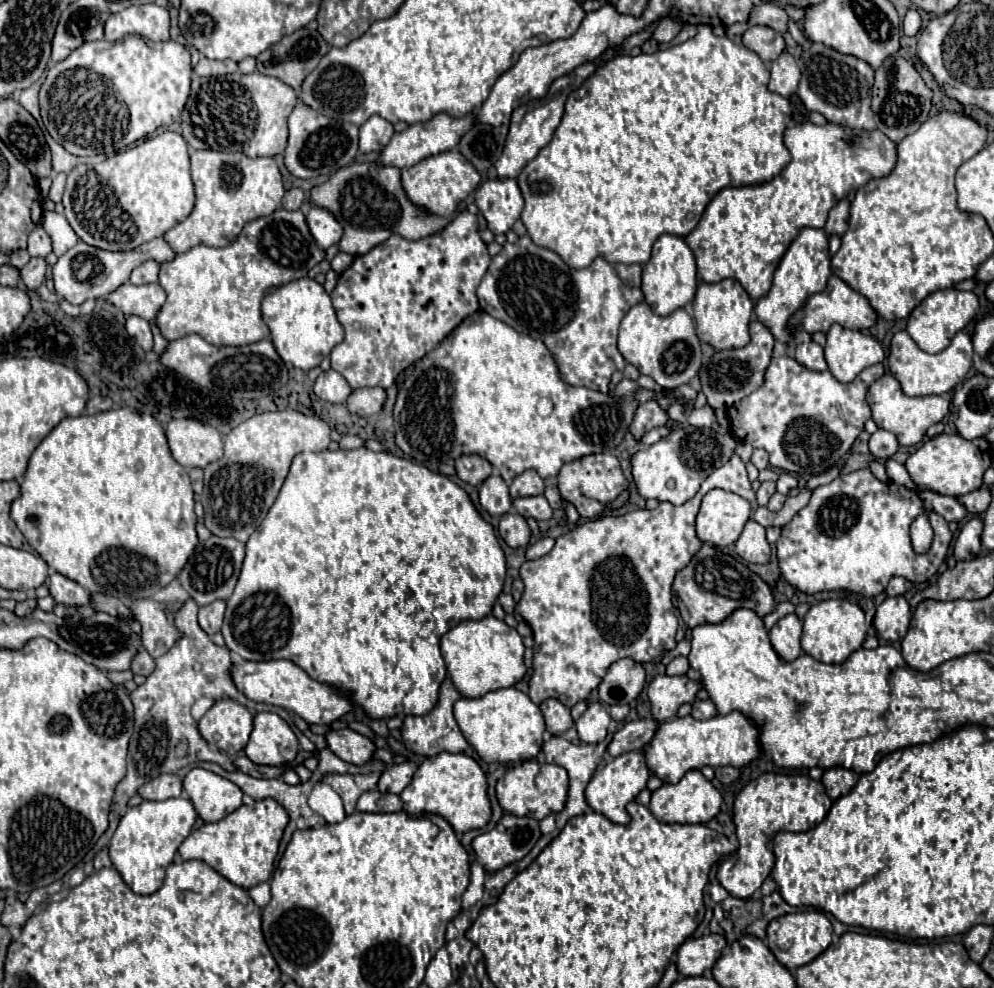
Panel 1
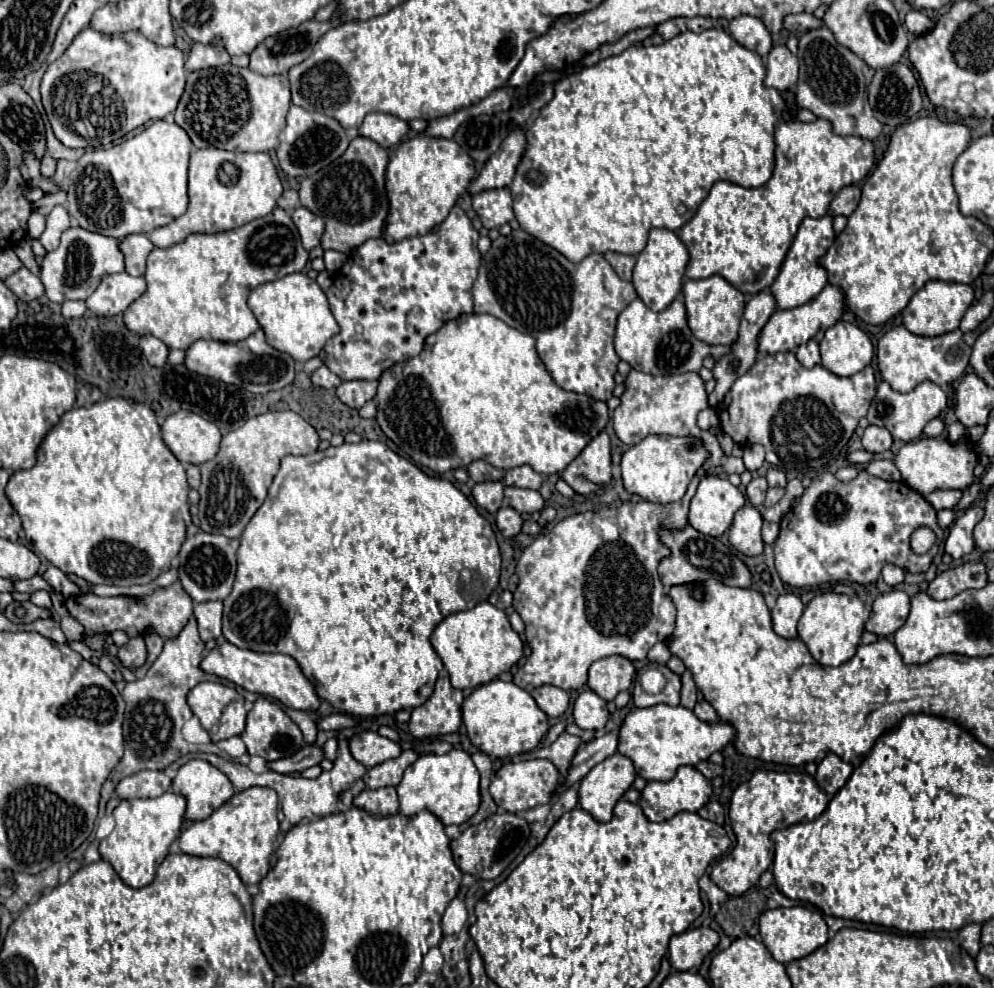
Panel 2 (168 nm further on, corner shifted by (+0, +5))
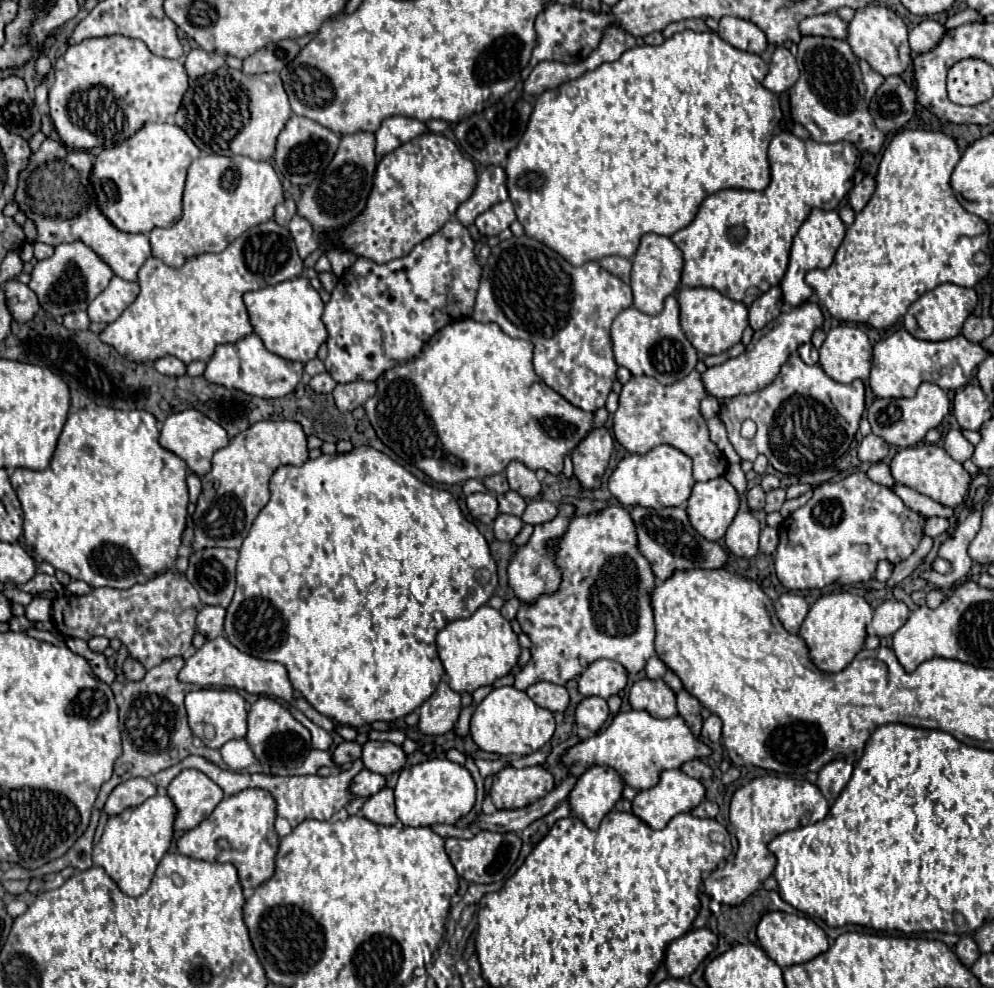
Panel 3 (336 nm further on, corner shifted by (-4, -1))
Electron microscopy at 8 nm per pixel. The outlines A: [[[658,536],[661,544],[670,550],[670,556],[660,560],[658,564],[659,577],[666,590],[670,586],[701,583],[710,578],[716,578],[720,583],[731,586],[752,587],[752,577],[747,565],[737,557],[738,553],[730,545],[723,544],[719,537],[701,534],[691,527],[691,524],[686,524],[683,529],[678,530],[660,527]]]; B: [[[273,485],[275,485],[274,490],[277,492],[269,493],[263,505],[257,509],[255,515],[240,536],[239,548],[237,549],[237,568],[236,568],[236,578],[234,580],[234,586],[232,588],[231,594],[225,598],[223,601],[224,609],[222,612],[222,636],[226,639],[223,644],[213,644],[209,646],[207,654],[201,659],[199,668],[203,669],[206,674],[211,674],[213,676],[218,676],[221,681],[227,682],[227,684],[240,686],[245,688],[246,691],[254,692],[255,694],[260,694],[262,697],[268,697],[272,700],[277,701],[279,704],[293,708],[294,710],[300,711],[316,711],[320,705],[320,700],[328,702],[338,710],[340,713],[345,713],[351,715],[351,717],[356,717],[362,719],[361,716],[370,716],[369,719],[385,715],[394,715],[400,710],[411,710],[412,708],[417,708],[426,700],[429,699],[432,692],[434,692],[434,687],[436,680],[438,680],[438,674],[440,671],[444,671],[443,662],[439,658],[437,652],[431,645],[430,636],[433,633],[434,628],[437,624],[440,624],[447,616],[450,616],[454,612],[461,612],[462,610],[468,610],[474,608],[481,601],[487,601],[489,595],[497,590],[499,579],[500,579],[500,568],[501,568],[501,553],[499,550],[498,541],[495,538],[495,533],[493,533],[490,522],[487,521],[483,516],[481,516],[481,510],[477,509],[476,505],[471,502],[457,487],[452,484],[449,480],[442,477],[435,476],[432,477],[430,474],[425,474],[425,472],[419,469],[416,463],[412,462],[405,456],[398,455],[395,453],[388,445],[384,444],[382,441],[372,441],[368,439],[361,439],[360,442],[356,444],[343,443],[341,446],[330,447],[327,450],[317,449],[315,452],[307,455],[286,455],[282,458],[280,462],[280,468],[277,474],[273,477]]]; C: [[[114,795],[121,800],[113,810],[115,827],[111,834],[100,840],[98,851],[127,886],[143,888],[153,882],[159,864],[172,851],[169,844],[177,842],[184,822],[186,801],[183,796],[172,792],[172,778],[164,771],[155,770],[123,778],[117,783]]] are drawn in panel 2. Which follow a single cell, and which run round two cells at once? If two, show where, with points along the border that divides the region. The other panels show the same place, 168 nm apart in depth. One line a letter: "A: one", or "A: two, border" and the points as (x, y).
A: one
B: two, border (226, 641), (255, 651), (286, 653), (313, 685), (320, 699)
C: two, border (171, 790), (164, 791), (155, 797), (135, 797), (121, 800)

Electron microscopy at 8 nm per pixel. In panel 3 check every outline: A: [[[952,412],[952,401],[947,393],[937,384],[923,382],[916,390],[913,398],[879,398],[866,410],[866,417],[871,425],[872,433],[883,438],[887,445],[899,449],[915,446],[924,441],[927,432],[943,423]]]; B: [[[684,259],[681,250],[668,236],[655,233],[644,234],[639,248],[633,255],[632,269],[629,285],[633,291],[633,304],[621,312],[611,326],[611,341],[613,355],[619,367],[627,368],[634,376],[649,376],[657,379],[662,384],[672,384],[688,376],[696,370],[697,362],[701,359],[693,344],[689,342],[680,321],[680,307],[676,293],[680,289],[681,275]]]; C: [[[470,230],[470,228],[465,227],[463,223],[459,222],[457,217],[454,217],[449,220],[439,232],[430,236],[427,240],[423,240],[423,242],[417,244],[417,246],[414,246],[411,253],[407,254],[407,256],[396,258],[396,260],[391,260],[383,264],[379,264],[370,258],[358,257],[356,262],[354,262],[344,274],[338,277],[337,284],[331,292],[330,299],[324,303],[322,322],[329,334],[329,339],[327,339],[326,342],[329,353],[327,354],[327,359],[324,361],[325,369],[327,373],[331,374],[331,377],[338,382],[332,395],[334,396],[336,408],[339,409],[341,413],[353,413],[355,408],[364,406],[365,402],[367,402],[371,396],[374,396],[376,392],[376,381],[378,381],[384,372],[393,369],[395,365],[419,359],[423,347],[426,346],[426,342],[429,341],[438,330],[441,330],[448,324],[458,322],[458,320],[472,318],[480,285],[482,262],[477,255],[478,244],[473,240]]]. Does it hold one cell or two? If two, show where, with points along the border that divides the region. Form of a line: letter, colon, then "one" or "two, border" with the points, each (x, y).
A: one
B: two, border (675, 295), (670, 295), (664, 301), (662, 310), (655, 315), (650, 315), (632, 305)
C: two, border (375, 383), (363, 379), (355, 379), (347, 383), (338, 384)

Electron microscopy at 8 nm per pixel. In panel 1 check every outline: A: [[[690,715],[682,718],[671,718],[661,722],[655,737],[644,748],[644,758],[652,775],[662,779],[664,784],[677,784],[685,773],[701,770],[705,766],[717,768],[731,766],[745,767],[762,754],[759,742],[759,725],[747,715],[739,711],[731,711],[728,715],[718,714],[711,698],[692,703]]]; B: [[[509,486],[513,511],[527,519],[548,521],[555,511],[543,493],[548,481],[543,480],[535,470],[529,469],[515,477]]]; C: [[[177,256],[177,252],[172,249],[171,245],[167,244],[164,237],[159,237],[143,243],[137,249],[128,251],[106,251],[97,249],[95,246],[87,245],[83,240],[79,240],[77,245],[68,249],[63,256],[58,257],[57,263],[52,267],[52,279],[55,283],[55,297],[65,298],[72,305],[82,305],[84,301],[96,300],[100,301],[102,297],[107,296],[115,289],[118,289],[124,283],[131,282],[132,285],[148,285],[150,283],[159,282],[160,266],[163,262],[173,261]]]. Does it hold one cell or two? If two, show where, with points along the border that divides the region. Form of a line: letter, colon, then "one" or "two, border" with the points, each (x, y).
A: two, border (718, 714), (702, 719), (690, 716)
B: two, border (542, 495), (521, 496), (512, 500)
C: two, border (159, 266), (152, 259), (144, 261), (130, 274), (130, 281)

